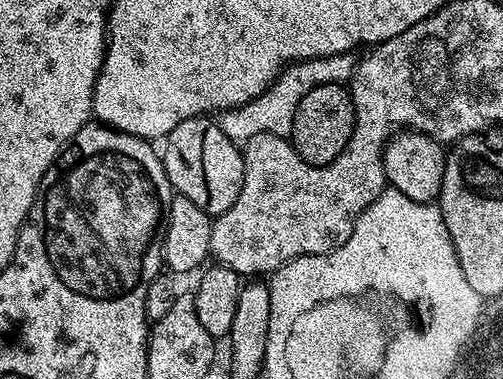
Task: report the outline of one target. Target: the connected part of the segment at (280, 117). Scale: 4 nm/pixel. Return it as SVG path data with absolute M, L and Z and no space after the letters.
M352 52L290 64L277 76L275 83L259 97L243 107L224 112L218 120L220 128L238 145L243 145L261 132L271 132L275 136L290 136L293 131L295 110L302 98L319 85L333 83L343 85L350 82L356 74L356 64L357 59Z

